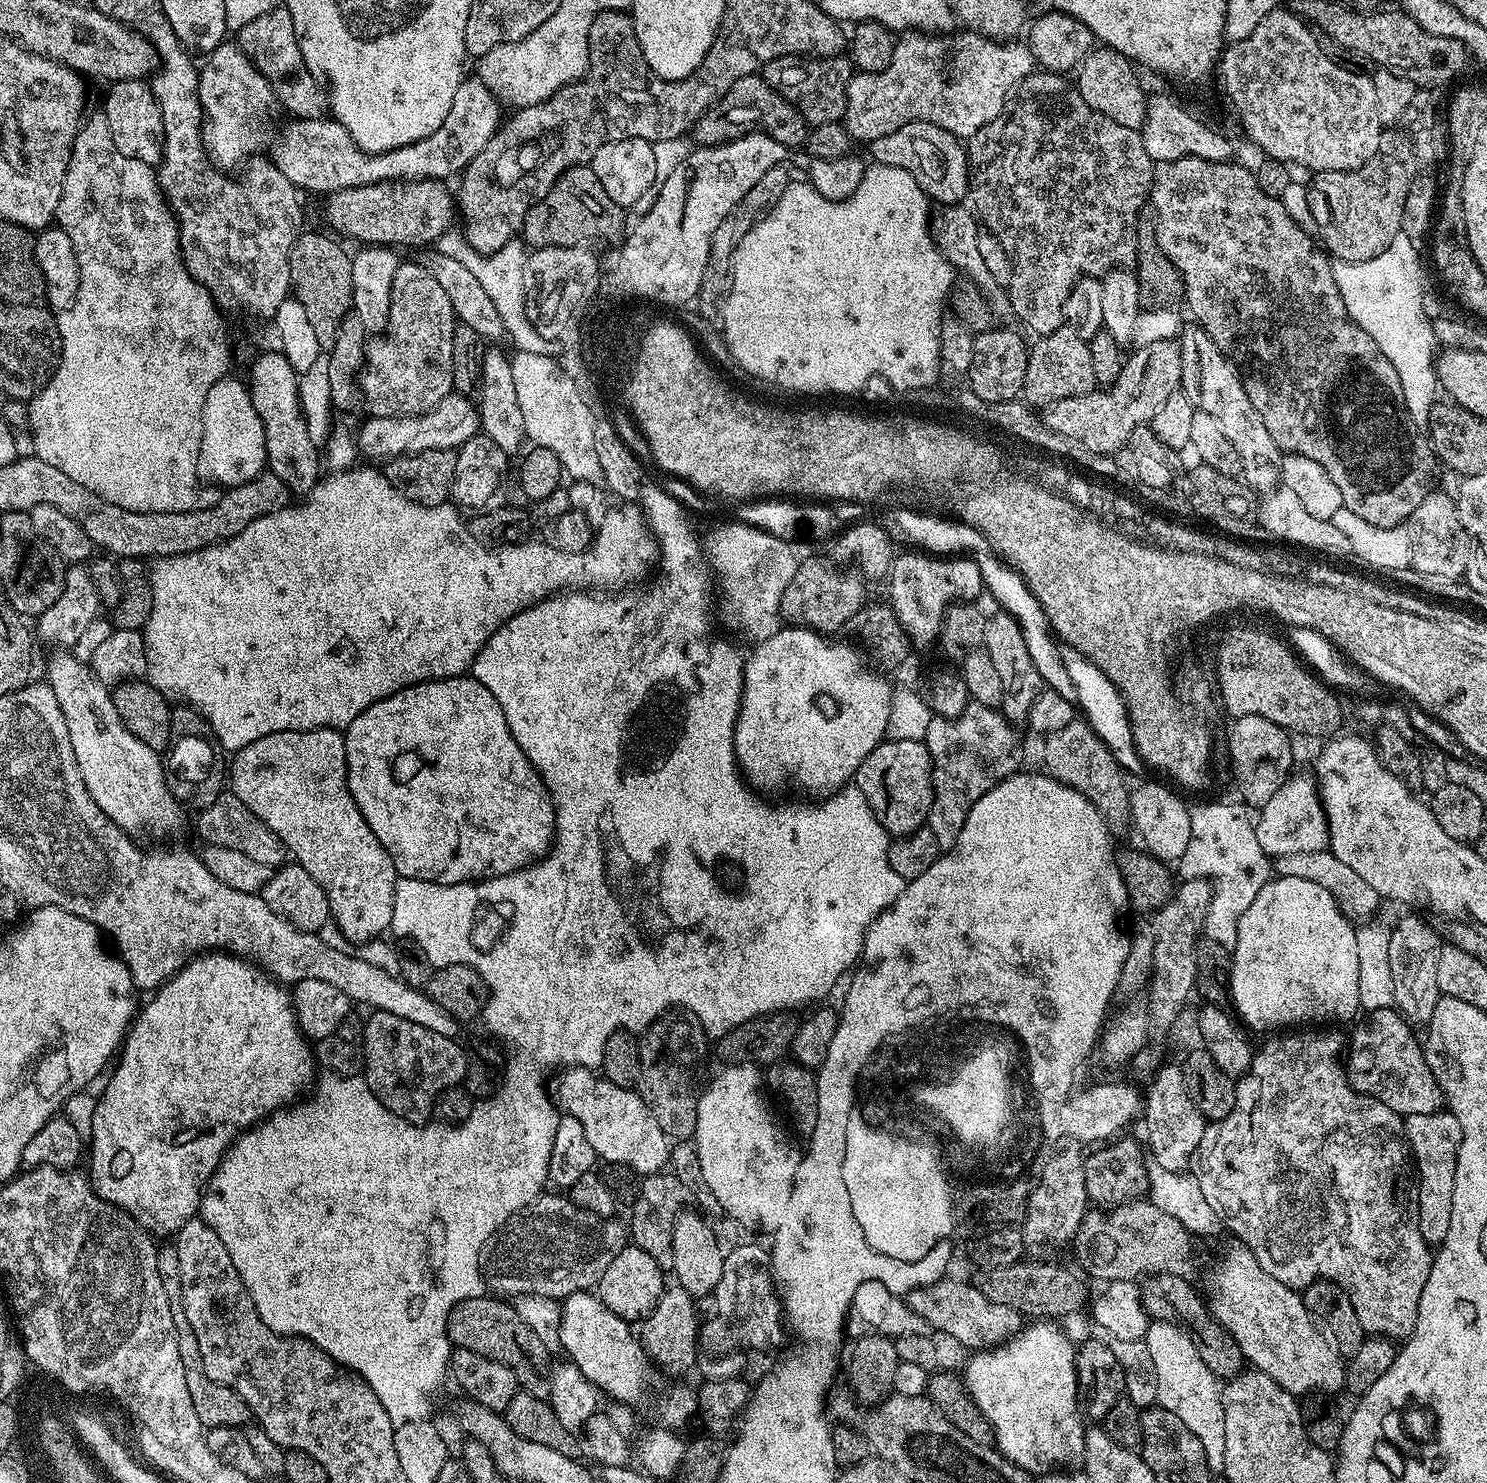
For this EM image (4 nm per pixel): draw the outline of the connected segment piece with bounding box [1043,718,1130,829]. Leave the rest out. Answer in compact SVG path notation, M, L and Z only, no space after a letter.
M1074 718L1057 732L1047 733L1043 740L1045 764L1043 767L1046 769L1047 775L1081 792L1104 815L1104 819L1113 829L1129 823L1130 788L1129 785L1124 785L1125 773L1087 720Z

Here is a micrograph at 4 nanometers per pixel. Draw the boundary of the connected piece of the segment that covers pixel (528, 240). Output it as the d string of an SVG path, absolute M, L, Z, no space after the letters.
M582 164L566 169L554 181L551 190L529 208L524 216L522 240L532 250L569 248L575 244L584 246L592 242L588 240L619 241L625 231L624 216L625 209L616 204L610 194L606 194L602 182L598 182L598 174L594 174L588 164Z

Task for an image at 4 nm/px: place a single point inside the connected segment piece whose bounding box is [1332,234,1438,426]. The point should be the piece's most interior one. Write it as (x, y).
(1385, 294)

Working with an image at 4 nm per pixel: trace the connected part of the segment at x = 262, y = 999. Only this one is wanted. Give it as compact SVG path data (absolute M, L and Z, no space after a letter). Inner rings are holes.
M213 950L197 954L171 976L165 984L151 993L148 1005L141 1007L135 1013L128 1026L127 1033L118 1049L118 1059L111 1069L112 1077L104 1084L104 1093L96 1100L96 1109L92 1119L92 1172L90 1179L96 1193L106 1202L116 1204L126 1214L130 1214L149 1234L156 1238L168 1238L186 1222L197 1219L200 1210L200 1198L208 1179L216 1173L216 1168L224 1153L232 1146L232 1141L241 1132L256 1127L261 1120L267 1120L274 1112L287 1109L293 1102L301 1099L304 1087L307 1089L313 1083L312 1071L317 1071L318 1065L314 1059L314 1048L307 1036L301 1032L296 1013L292 1009L290 992L280 981L272 979L262 968L255 966L240 956L233 956L223 950Z

